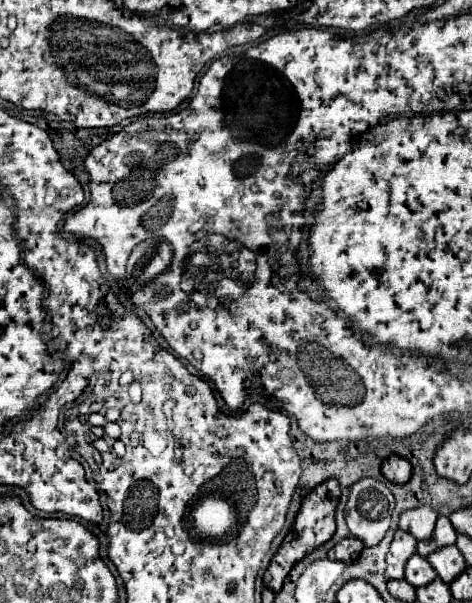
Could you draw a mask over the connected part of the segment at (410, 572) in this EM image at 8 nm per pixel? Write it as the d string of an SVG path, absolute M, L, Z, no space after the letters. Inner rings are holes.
M418 553L406 563L406 577L404 577L410 585L414 587L422 587L422 585L428 585L436 579L436 571L434 567L424 559L420 557Z

